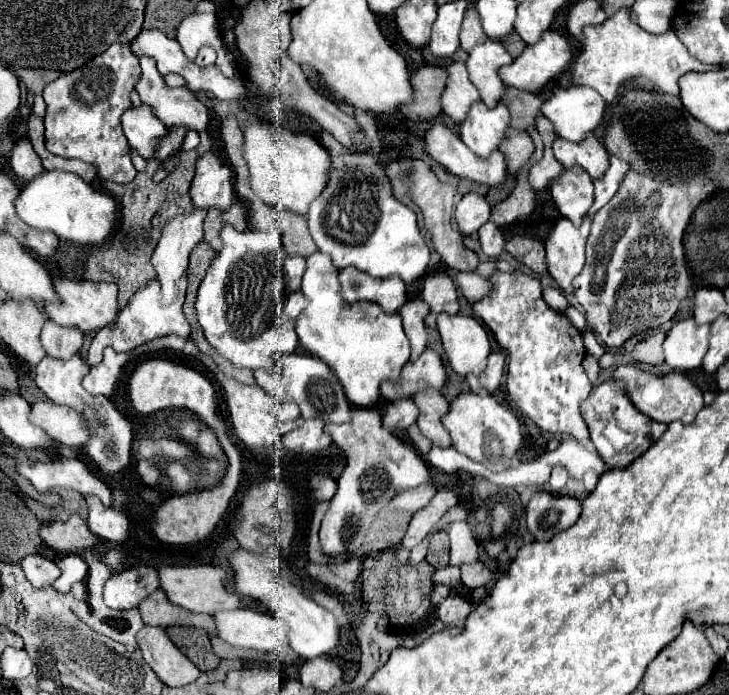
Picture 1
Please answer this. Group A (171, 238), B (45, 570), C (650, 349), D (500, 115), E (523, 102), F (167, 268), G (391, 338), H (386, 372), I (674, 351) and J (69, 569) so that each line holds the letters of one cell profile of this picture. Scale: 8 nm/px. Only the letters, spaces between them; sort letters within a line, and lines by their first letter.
A F
B
C
D
E
G H
I
J

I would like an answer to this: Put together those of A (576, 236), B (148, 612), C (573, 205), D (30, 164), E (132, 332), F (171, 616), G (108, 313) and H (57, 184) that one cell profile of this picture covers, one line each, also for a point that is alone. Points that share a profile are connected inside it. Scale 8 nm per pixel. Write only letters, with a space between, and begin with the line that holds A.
A
B F
C
D
E
G
H

